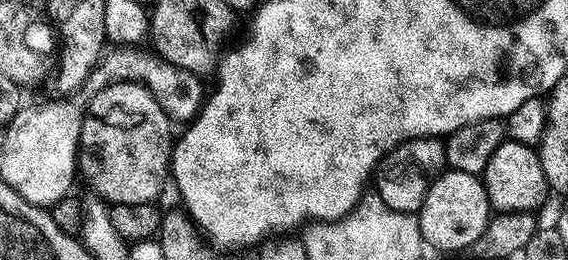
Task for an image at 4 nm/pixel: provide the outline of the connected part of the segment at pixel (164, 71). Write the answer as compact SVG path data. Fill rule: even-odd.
M111 46L104 49L103 57L98 64L87 73L85 90L88 95L96 94L112 86L115 82L140 82L148 90L154 92L159 101L164 104L179 102L179 118L183 124L194 122L205 101L204 79L200 75L177 68L164 58L147 48L134 46Z

